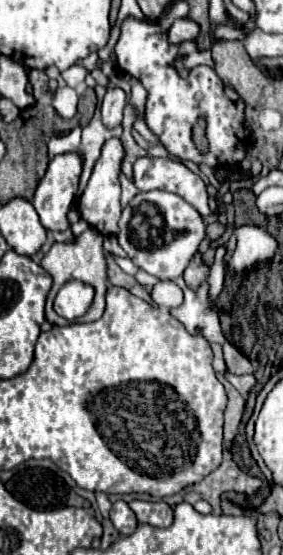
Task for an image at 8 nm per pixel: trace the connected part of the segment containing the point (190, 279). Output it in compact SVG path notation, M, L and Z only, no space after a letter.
M196 253L192 263L188 265L188 269L184 271L184 279L186 279L186 283L190 283L190 287L198 287L198 283L208 279L208 267L202 263L200 253Z

